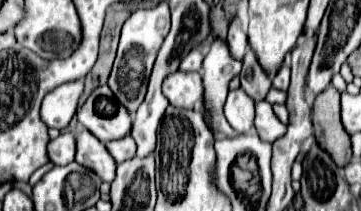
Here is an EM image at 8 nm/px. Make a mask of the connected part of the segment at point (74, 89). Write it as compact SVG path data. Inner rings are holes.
M77 80L77 82L65 82L57 86L57 90L49 92L41 106L43 122L49 128L65 130L77 112L83 90L85 90L85 82Z

